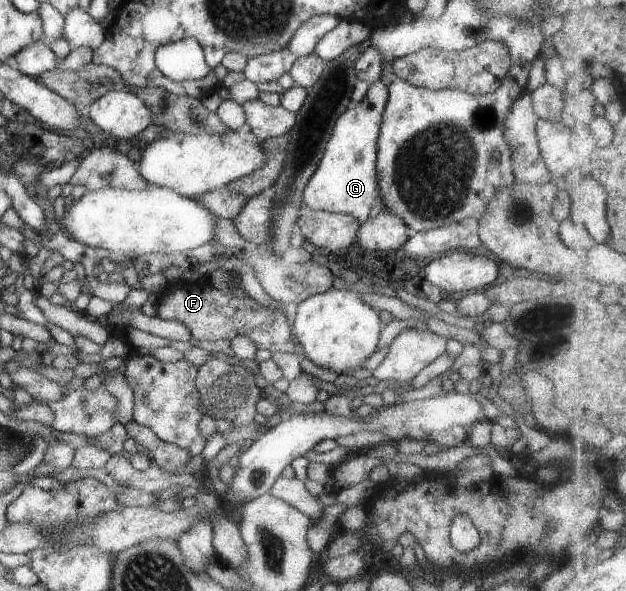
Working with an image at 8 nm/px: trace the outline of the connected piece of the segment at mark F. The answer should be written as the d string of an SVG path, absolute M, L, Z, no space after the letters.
M230 270L229 278L231 283L225 289L215 288L207 277L199 277L194 283L183 279L173 284L168 282L156 294L158 301L155 318L180 322L188 330L187 337L195 339L196 342L219 339L230 341L236 336L242 336L249 339L258 349L266 349L270 353L296 352L291 327L283 312L284 304L278 302L278 308L262 306L241 288L241 275Z

